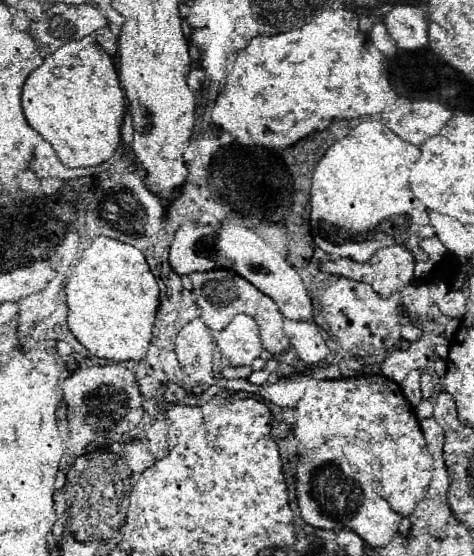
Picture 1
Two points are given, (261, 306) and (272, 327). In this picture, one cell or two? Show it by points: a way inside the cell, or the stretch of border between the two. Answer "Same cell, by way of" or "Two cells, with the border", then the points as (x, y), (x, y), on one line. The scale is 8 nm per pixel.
Same cell, by way of (265, 315)

